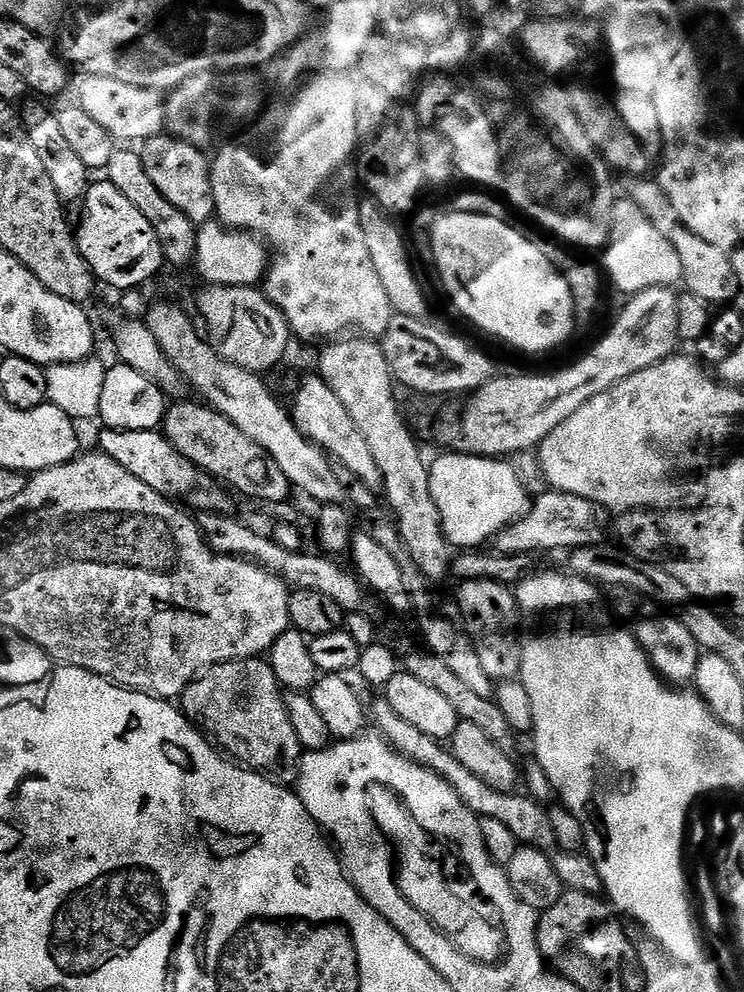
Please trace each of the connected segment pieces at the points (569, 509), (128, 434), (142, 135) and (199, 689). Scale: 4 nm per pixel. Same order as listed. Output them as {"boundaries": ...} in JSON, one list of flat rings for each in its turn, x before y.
{"boundaries":[[[547,490,531,501,530,507,520,519,508,524,494,538,495,551,502,554,536,554,560,552,573,548,585,548,605,543,609,539,610,517,607,510,592,500,580,498,578,494,566,494]],[[104,428,101,433,99,451,114,458,114,462,118,462,122,470,130,470,130,474,134,474,138,482,146,482,150,490,169,498,175,498,187,505,189,509,196,508,195,510,200,512,227,513,229,511,227,496,229,493,225,485,214,479,209,472,201,472,196,468,194,462,190,462,190,458,180,454,164,437,163,431]],[[85,75,83,79,84,81,80,84,78,106,82,110,86,110,86,114,90,114,90,118,94,118,94,122,98,122,98,126,102,126,102,130,109,132,117,141,143,142,161,135,165,131,164,108,166,100,161,93,105,76]],[[253,658,207,668,179,697,178,704,184,715,203,729,237,765,281,778,299,769,302,755,284,698,272,665,267,659]]]}

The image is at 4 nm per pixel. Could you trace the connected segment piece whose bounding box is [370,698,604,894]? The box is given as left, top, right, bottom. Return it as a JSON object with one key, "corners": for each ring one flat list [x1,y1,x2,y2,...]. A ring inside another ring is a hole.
{"corners":[[383,698,377,700,377,704,373,708,371,705,371,715,372,712,376,715,376,724,380,727,377,728,379,735,383,736,397,752,403,753,416,764,421,764,424,768,429,768,443,777,460,795,464,805,470,811,475,812,477,817,502,822,502,826,506,826,506,830,510,830,510,834,514,834,521,845,545,852,552,860,554,868,558,870,560,881,564,884,565,889,593,894,604,892,604,883,591,856,583,851,571,852,558,846,558,838,554,838,554,826,550,826,548,808,545,805,539,804,527,794,516,796,515,791,499,792,486,786,486,782,482,782,482,778,474,778,474,774,470,774,470,770,466,770,466,766,462,766,462,762,458,762,456,755,441,741,422,734,422,730,410,726,410,722,398,718,398,714,394,714,394,706,390,706,388,700]]}

